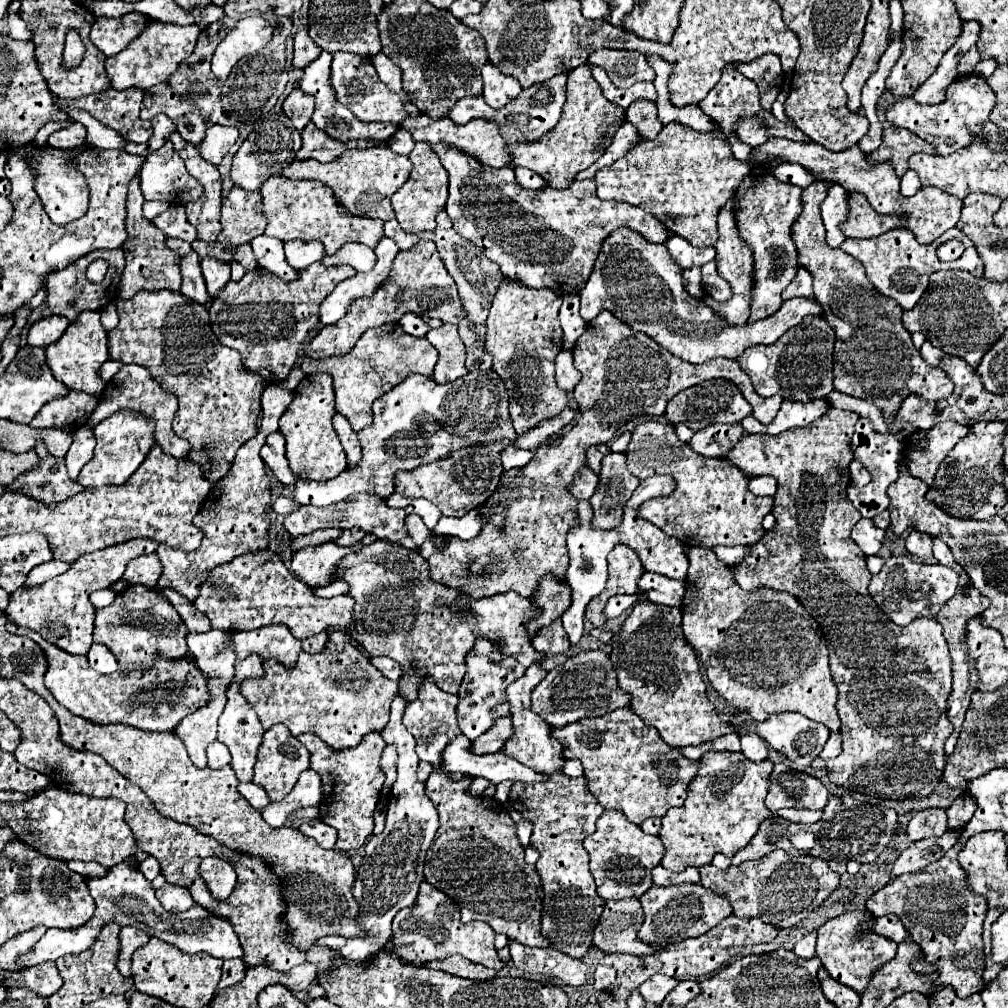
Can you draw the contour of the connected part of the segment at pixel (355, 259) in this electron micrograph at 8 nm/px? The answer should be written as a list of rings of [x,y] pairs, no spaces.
[[[345,244],[339,248],[339,252],[335,252],[333,256],[325,256],[321,262],[327,266],[335,266],[335,264],[349,264],[353,266],[357,272],[367,272],[375,266],[375,252],[371,248],[367,248],[365,244]]]

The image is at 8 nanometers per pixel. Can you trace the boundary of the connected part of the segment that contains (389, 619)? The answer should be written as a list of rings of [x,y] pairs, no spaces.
[[[377,540],[357,552],[351,552],[343,558],[339,564],[339,578],[349,582],[349,594],[355,598],[355,630],[351,630],[351,636],[365,648],[365,652],[373,656],[387,656],[397,660],[403,666],[403,676],[399,678],[401,694],[407,698],[407,702],[417,698],[419,684],[425,674],[429,674],[435,684],[443,692],[457,694],[459,684],[465,676],[465,656],[475,646],[475,640],[483,636],[485,640],[491,640],[495,644],[497,652],[503,652],[503,656],[517,658],[525,668],[537,660],[543,660],[545,656],[535,652],[525,622],[533,616],[537,616],[537,608],[529,598],[523,598],[515,592],[497,594],[491,598],[469,598],[463,592],[455,592],[455,588],[447,588],[429,576],[427,562],[419,552],[407,550],[399,544],[391,544],[387,540]]]

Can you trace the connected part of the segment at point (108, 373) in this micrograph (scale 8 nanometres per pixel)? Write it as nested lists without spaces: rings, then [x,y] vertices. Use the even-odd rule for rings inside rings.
[[[107,360],[107,362],[101,366],[99,374],[101,374],[101,378],[103,378],[103,380],[107,380],[107,382],[109,382],[109,380],[119,372],[119,368],[121,368],[121,366],[123,366],[123,364],[121,364],[119,360]]]

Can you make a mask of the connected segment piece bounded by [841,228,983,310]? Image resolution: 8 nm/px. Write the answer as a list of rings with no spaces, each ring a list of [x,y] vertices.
[[[907,228],[903,230],[891,230],[885,232],[883,236],[877,238],[863,238],[863,240],[855,240],[855,238],[847,238],[841,244],[841,250],[855,256],[859,262],[863,262],[865,270],[867,270],[867,278],[871,280],[871,284],[887,298],[893,298],[899,302],[901,308],[909,310],[913,308],[919,298],[923,296],[923,292],[927,290],[927,280],[935,270],[945,270],[945,268],[955,268],[955,270],[967,270],[973,276],[981,278],[983,276],[983,264],[969,264],[967,260],[967,250],[963,252],[963,256],[955,262],[939,262],[935,250],[939,244],[943,244],[945,240],[953,240],[955,238],[955,228],[947,230],[943,236],[939,236],[935,242],[931,244],[919,244],[915,240],[915,236],[911,236],[911,232],[907,232]]]

